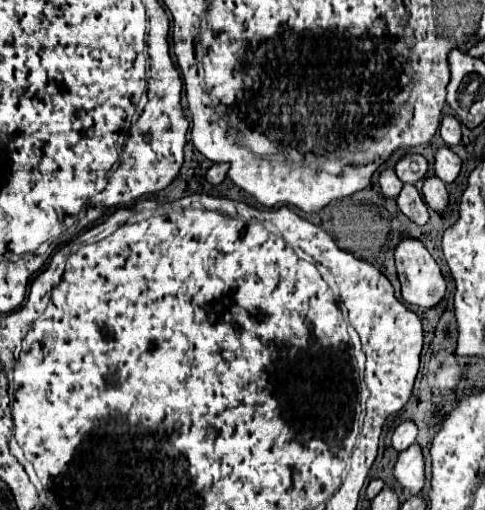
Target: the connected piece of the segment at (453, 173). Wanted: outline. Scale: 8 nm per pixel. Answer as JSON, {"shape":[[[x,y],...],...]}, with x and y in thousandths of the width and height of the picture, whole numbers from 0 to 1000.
{"shape":[[[911,284],[911,288],[899,292],[899,300],[895,300],[895,339],[911,355],[932,359],[948,339],[948,324],[953,324],[948,308],[928,288]]]}

